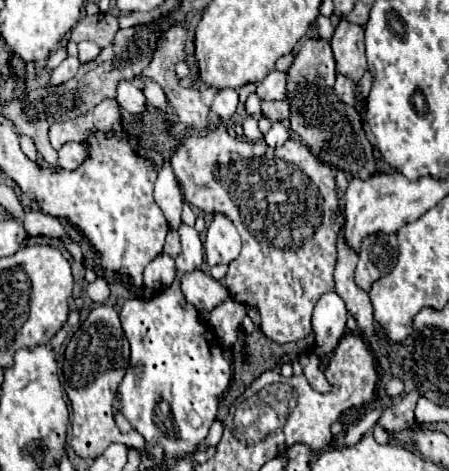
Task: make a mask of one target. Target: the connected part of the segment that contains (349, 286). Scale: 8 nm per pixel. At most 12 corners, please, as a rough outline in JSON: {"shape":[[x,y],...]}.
{"shape":[[338,236],[336,292],[364,334],[374,334],[368,292],[354,282],[358,254]]}

